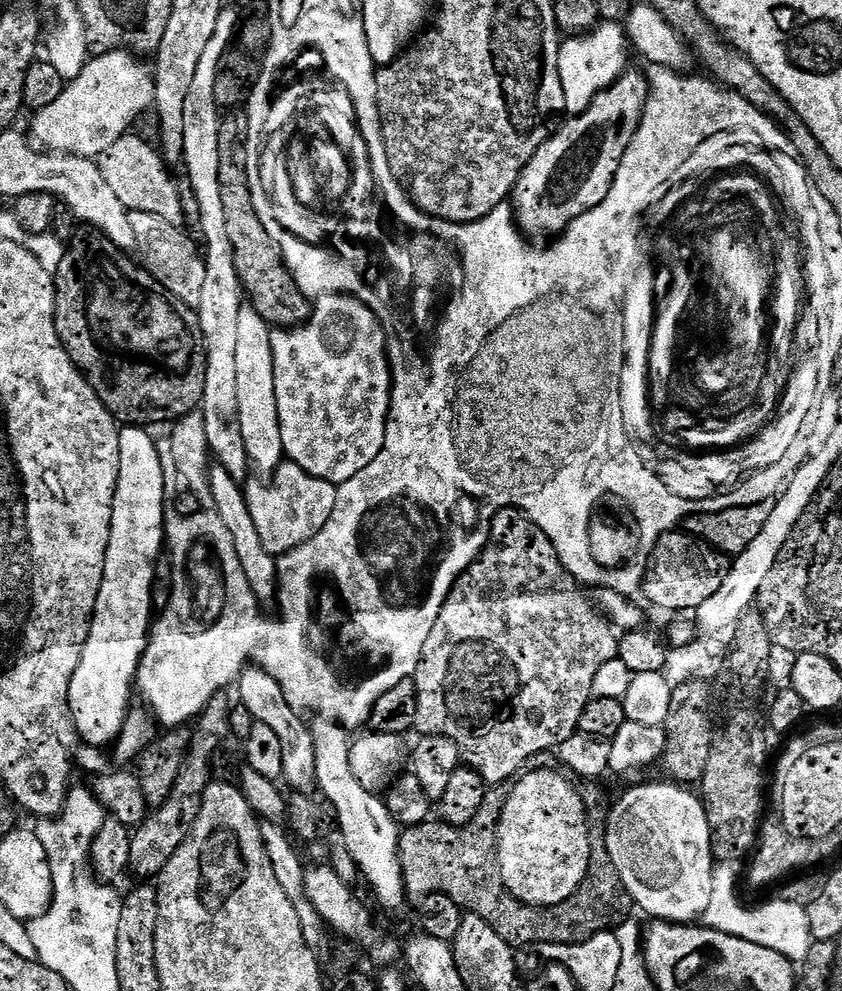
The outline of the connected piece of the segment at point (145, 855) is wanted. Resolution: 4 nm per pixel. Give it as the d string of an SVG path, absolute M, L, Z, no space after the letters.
M219 694L210 698L194 720L196 728L191 731L192 742L182 762L182 770L178 770L174 790L170 790L170 798L166 798L166 802L162 802L160 808L149 811L148 817L132 832L128 872L136 875L137 881L155 881L160 872L166 870L166 862L170 862L170 858L178 854L178 846L186 842L194 822L198 822L198 810L202 810L202 794L206 794L206 786L214 780L212 759L215 758L220 744L226 743L232 736L230 718L233 707L234 700L232 701L228 694Z

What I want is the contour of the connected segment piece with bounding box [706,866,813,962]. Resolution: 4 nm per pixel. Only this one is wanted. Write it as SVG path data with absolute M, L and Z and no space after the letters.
M717 867L712 877L712 897L706 913L707 927L719 932L730 932L743 940L754 940L758 946L778 950L778 954L793 962L799 962L806 954L810 954L813 939L810 934L810 918L805 909L777 898L772 898L769 904L761 908L740 908L739 898L732 893L732 872L728 868L731 867Z

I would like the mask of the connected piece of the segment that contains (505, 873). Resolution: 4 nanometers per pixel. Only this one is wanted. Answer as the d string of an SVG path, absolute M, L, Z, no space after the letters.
M542 768L523 773L510 788L500 812L496 853L500 880L512 897L526 905L552 908L574 894L589 870L588 816L579 789L560 773Z

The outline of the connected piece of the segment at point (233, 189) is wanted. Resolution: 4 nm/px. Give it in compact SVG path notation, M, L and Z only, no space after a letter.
M234 114L227 119L228 122L219 124L218 182L222 186L226 234L234 250L235 269L238 270L241 287L251 298L251 307L258 310L264 321L274 328L296 327L309 319L313 305L291 276L275 237L268 230L268 225L264 224L263 216L260 216L259 208L256 207L251 160L243 149L246 142L246 118L242 114Z

